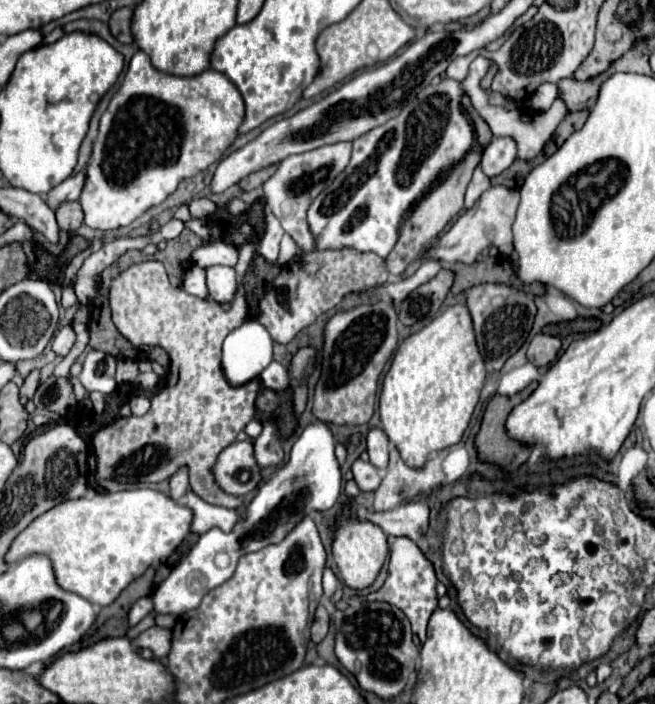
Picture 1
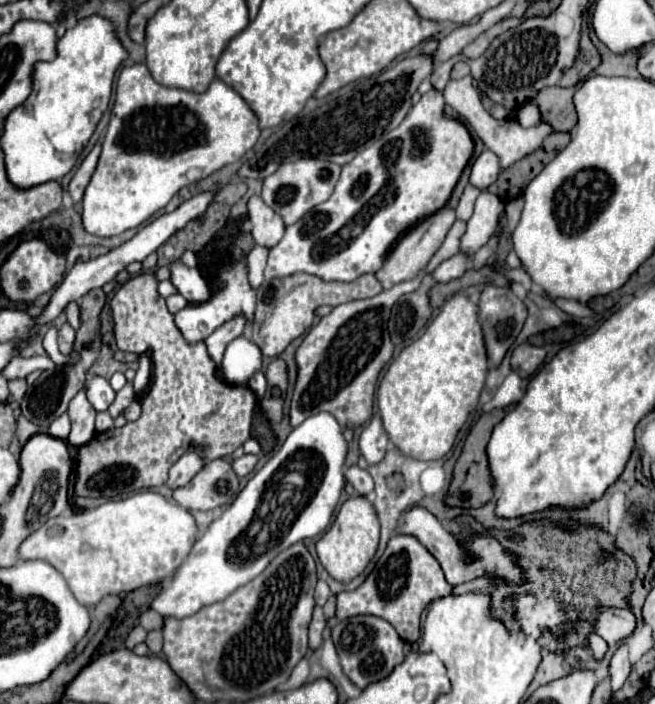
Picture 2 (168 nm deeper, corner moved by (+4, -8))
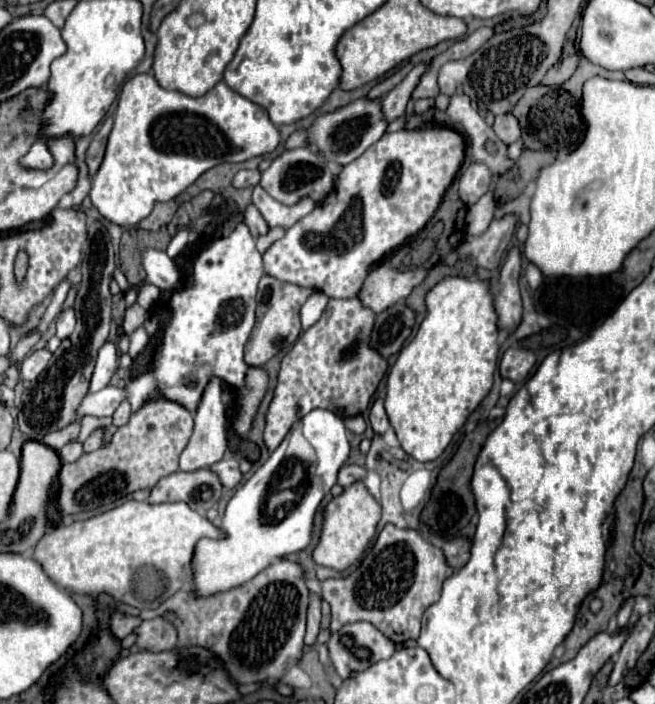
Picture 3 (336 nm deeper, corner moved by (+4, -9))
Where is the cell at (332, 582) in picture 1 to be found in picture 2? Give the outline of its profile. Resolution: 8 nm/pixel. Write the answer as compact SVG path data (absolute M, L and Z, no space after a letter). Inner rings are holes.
M318 580L318 584L316 584L316 594L314 594L316 604L318 604L318 606L324 606L326 600L328 600L328 596L330 596L330 588L328 588L328 584L326 584L324 580Z

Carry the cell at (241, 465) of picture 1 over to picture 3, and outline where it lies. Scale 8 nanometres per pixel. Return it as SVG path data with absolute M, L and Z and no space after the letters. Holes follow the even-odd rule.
M198 469L190 473L172 473L162 477L152 489L150 503L174 503L184 501L194 511L202 513L214 507L222 497L222 483L210 469Z

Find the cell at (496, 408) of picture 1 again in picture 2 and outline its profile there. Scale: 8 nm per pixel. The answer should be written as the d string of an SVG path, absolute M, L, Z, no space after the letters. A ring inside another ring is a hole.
M492 410L488 414L482 414L480 420L472 426L466 442L464 442L464 448L462 448L462 454L454 466L454 474L452 474L452 482L450 482L450 488L448 488L448 494L444 498L444 502L448 506L458 506L458 508L478 508L478 506L484 506L492 496L492 476L490 476L490 468L488 468L488 458L486 458L486 444L490 440L490 434L492 434L492 428L504 418L504 410Z

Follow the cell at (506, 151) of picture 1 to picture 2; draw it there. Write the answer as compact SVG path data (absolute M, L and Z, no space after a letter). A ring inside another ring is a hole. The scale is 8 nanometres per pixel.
M484 150L476 162L472 164L472 172L470 172L470 184L480 188L480 190L486 190L492 182L496 182L500 174L500 164L498 164L498 158L490 152L490 150Z

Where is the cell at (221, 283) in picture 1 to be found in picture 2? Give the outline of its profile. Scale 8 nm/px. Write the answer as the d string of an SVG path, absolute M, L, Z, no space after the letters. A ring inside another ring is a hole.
M180 260L170 262L168 268L170 268L170 282L190 304L198 304L210 298L210 288L198 268L188 268Z

